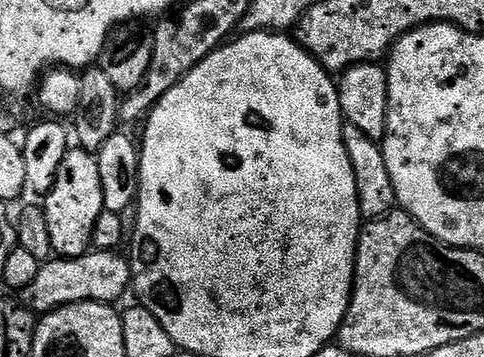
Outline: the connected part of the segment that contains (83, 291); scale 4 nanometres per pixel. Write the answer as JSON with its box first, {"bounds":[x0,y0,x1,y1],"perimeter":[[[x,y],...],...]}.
{"bounds":[22,250,132,314],"perimeter":[[[89,250],[83,256],[78,258],[53,258],[45,260],[40,265],[38,275],[34,277],[34,282],[30,282],[30,286],[26,286],[22,290],[22,303],[25,308],[29,308],[31,312],[43,314],[45,312],[53,312],[56,308],[65,308],[68,304],[85,304],[86,302],[94,302],[95,304],[115,305],[116,300],[120,300],[124,296],[124,291],[129,291],[132,283],[132,265],[127,255],[120,256],[119,251],[115,252],[98,252]]]}

